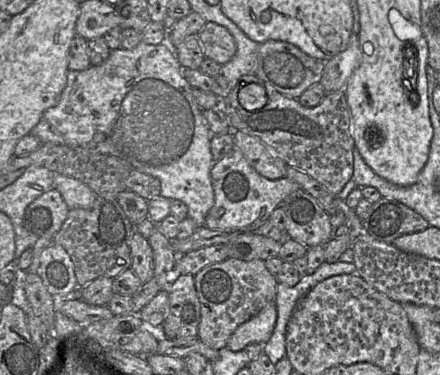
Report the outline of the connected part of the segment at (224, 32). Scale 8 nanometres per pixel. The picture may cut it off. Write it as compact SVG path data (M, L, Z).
M206 22L197 34L205 58L223 65L230 61L236 53L236 42L227 28L215 22Z

